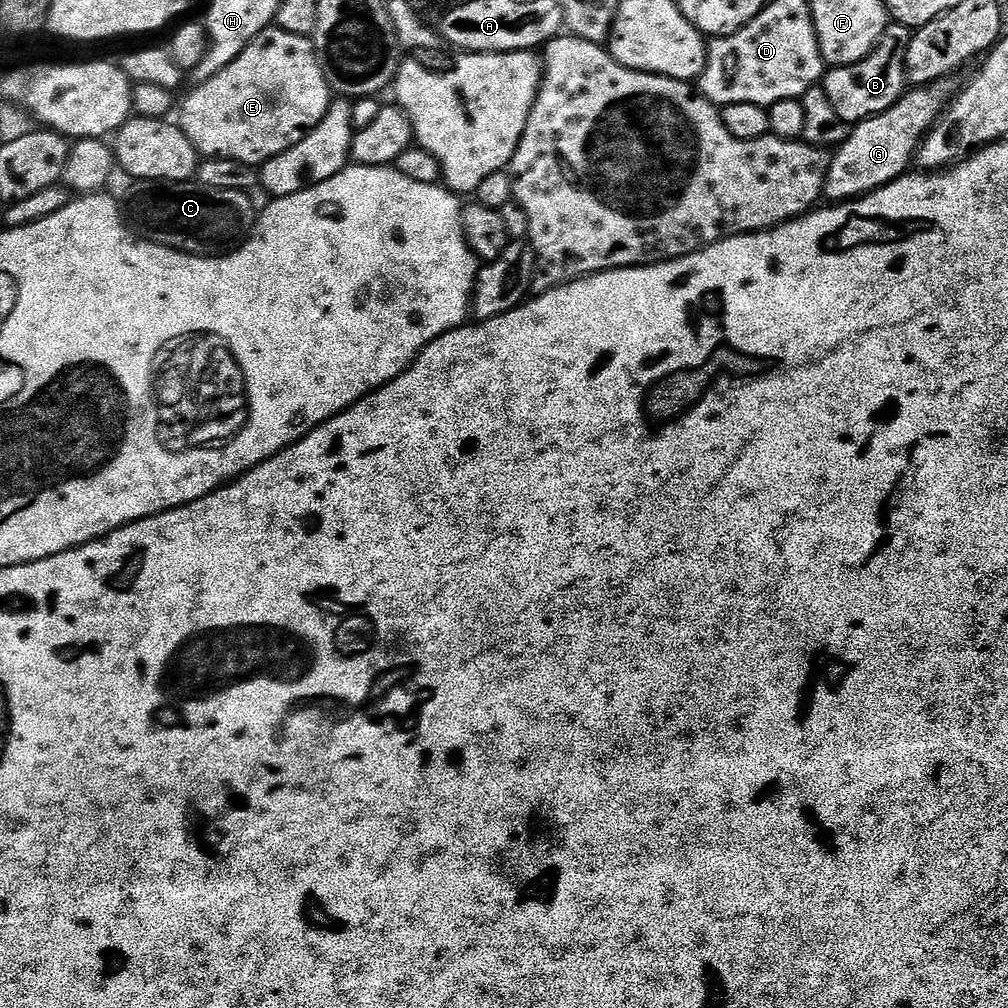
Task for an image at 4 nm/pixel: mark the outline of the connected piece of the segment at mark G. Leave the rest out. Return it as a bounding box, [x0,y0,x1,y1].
[824,79,958,202]

